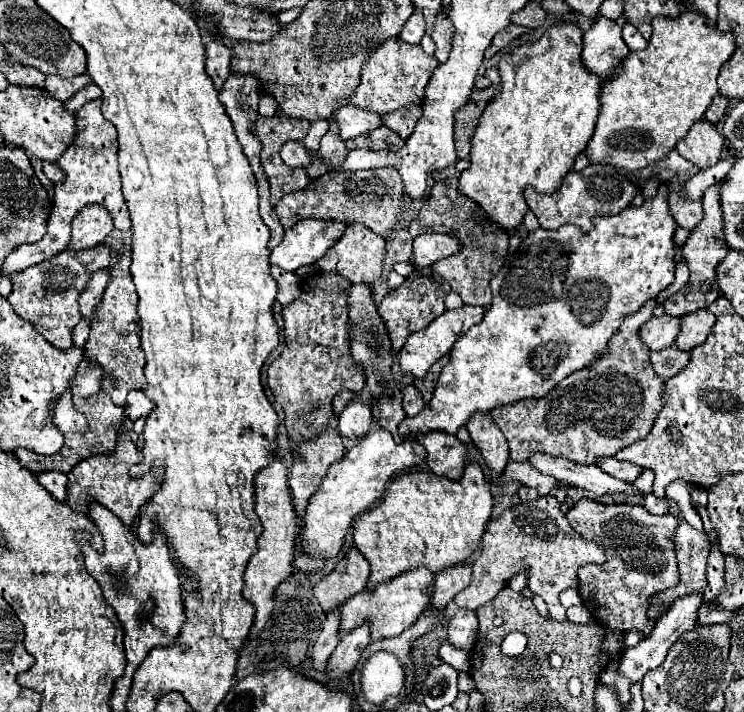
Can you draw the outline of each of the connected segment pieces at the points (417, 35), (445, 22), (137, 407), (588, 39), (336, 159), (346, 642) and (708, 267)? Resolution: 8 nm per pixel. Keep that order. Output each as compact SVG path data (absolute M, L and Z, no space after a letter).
M414 12L408 20L406 20L406 24L404 24L404 28L402 28L402 32L400 32L400 38L404 40L404 42L408 42L408 44L418 44L420 40L422 40L422 36L424 36L424 16L422 16L422 12Z
M436 14L436 20L434 20L434 28L432 28L432 40L436 44L436 52L434 56L438 58L440 64L446 62L446 58L450 56L450 50L452 50L452 38L454 38L454 28L450 26L450 18L446 14Z
M132 390L126 398L126 416L134 422L140 416L148 416L154 408L154 402L144 394L144 390Z
M598 16L590 30L584 32L582 62L602 80L610 76L610 70L616 68L628 52L622 40L622 28L612 18Z
M330 122L330 130L328 134L320 140L320 150L318 150L324 160L330 162L330 166L342 166L346 154L348 154L348 148L344 146L342 140L338 140L338 136L334 134L334 124Z
M362 624L356 626L354 630L350 630L350 634L346 634L340 644L336 646L336 650L330 656L328 662L328 676L330 678L338 678L346 672L352 672L354 666L360 660L362 650L370 644L370 624Z
M714 184L710 186L706 192L704 192L704 198L702 198L702 204L704 204L704 220L698 224L698 228L692 230L690 238L684 242L682 246L682 254L686 258L686 264L690 268L690 280L688 284L678 292L678 294L672 294L662 306L666 310L666 314L670 316L684 316L684 314L690 314L698 308L706 308L708 304L712 304L718 296L720 296L720 290L718 290L718 282L716 282L716 266L724 260L724 256L728 254L728 246L726 246L726 240L722 236L722 212L720 212L720 200L718 200L718 192L720 188Z

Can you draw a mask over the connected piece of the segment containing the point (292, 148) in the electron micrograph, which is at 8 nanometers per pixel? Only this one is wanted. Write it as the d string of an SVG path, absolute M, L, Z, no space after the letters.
M288 142L288 144L284 144L280 154L282 154L282 160L288 166L308 166L310 164L310 154L306 152L302 142Z

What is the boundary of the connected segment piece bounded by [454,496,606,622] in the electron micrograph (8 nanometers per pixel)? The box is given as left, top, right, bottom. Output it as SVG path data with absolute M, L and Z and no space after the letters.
M538 496L530 502L520 502L510 510L504 510L498 518L490 520L482 536L482 552L474 562L474 578L468 588L458 592L454 604L462 610L476 610L478 606L490 602L502 588L508 586L516 572L530 570L532 592L544 598L550 616L558 622L566 620L566 608L560 606L558 594L566 588L578 588L576 570L582 564L596 562L602 564L606 556L594 542L580 538L568 524L566 516L560 512L560 504L554 496Z

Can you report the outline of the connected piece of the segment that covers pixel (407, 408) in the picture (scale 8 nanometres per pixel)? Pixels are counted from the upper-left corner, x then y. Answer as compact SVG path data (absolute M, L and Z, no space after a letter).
M408 384L402 388L402 396L404 396L404 412L408 414L409 417L414 417L416 414L420 414L426 406L426 402L422 400L422 394L420 390L414 386L414 384Z

